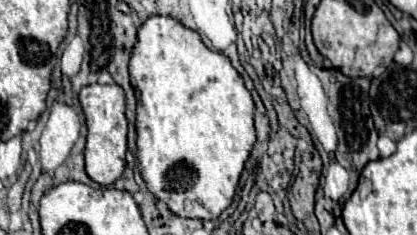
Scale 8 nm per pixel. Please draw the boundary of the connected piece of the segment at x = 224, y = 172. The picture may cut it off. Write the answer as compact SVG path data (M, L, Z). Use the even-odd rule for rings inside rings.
M149 16L129 60L131 86L137 94L137 160L149 192L183 218L217 218L233 200L239 176L255 144L255 104L243 78L221 52L209 50L199 34L171 16Z

